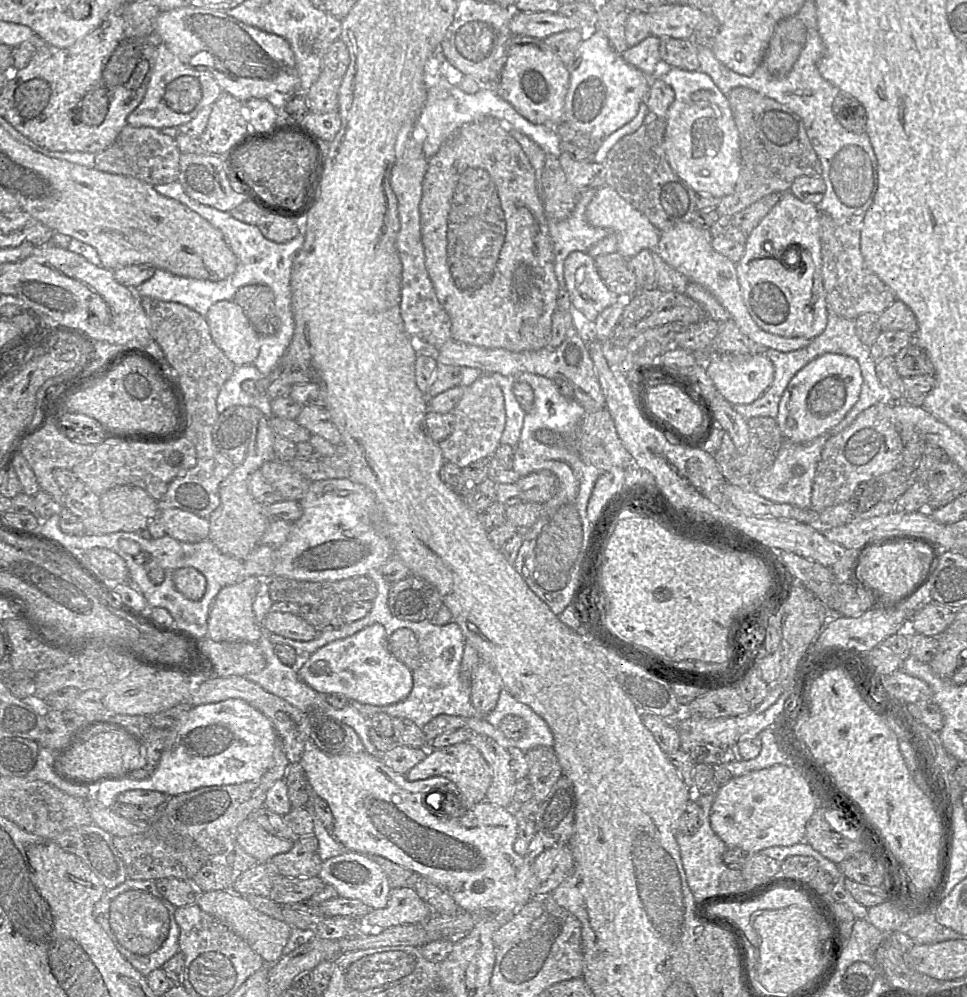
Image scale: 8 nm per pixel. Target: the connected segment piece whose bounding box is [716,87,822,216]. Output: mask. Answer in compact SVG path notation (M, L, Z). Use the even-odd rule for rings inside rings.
M746 87L734 88L727 98L739 134L741 170L733 192L721 198L716 209L719 215L733 216L768 194L785 193L798 177L821 175L821 162L807 136L802 119L795 112Z

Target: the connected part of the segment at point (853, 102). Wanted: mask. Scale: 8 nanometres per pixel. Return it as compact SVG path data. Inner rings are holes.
M839 91L833 100L832 111L837 121L848 131L866 131L867 113L862 103L851 94Z

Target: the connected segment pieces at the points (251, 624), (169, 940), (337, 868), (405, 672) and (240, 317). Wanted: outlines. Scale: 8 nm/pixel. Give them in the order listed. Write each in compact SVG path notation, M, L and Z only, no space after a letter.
M248 576L242 582L225 586L214 599L209 616L207 636L217 642L251 642L257 643L262 636L262 625L259 624L253 612L253 601L258 591L261 578Z
M127 878L117 887L107 890L97 902L94 917L111 937L119 952L145 977L179 952L179 926L175 921L176 907L158 891L157 880L134 880Z
M345 851L343 854L322 862L318 877L325 885L333 886L338 896L357 899L371 909L385 908L392 891L389 879L380 865L371 860L369 856L355 851Z
M375 623L365 627L302 657L296 667L298 677L320 694L339 693L350 701L373 706L398 703L407 698L413 688L412 671L390 653L386 641L383 625Z
M218 301L205 319L212 340L236 366L252 364L260 350L260 337L242 308L234 301Z

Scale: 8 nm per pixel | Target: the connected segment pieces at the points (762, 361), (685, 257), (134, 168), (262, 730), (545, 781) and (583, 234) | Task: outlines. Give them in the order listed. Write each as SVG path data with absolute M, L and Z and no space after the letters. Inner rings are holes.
M762 353L715 354L706 363L706 373L718 392L732 405L750 404L758 399L771 385L774 367L771 360Z
M692 222L678 224L666 231L660 231L658 245L651 250L656 252L662 259L676 271L707 289L730 313L739 330L752 341L764 348L775 349L781 352L790 352L801 349L810 343L809 339L801 337L782 337L768 333L761 329L749 314L739 285L736 264L716 252L711 244L711 235Z
M127 124L108 148L95 154L95 168L102 172L131 176L155 186L177 181L180 157L175 138L162 134L160 129Z
M239 698L202 704L191 707L177 723L168 729L164 750L156 769L145 779L121 778L105 781L93 791L97 802L111 808L118 801L118 795L126 790L141 789L159 791L175 796L207 786L241 784L260 778L269 768L275 747L277 733L272 722L259 710Z
M537 746L526 752L529 773L526 778L533 786L533 798L542 802L563 775L552 747Z
M589 189L579 194L571 215L563 221L548 221L549 234L555 255L555 275L560 289L565 288L564 263L575 251L588 252L597 242L606 238L612 231L594 227L586 219L586 209L598 189Z

